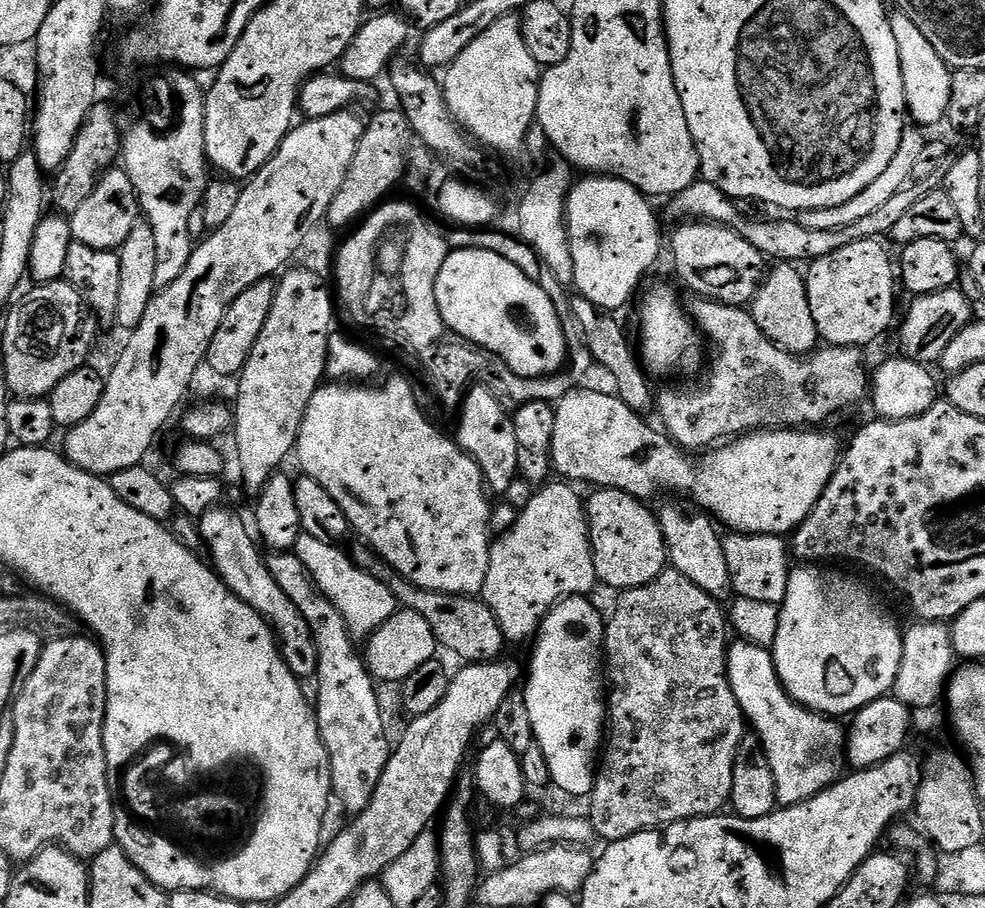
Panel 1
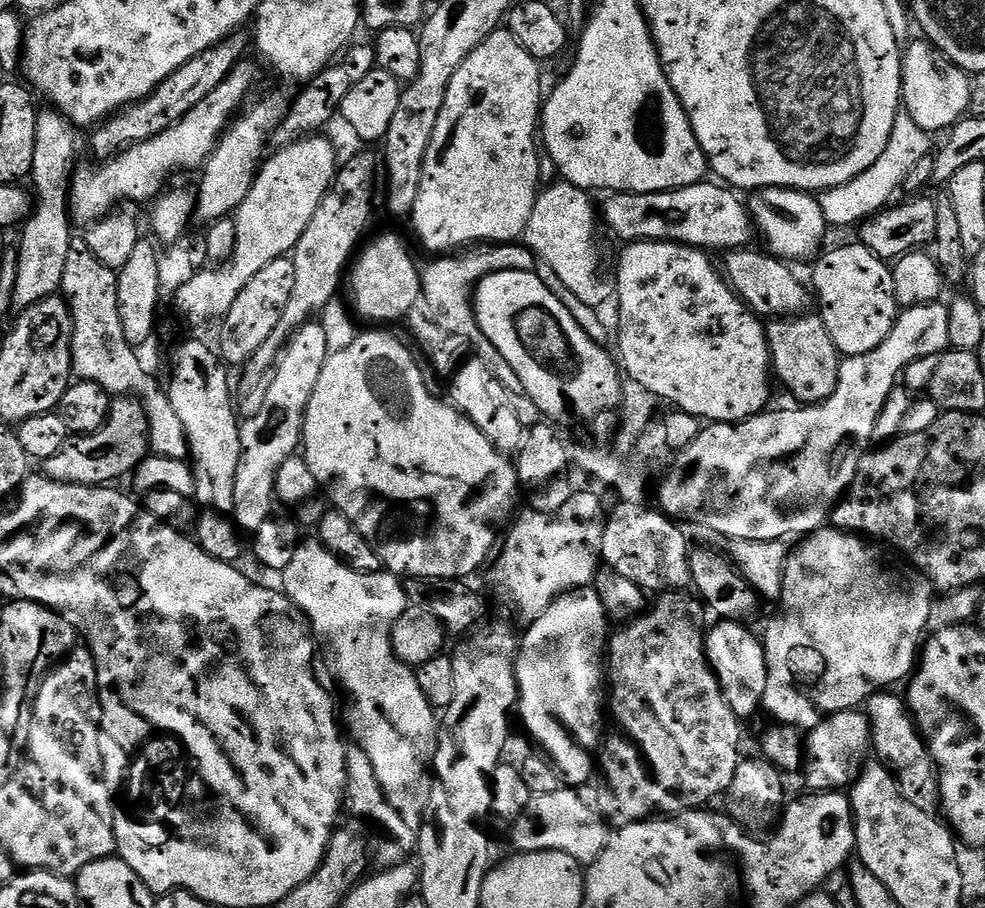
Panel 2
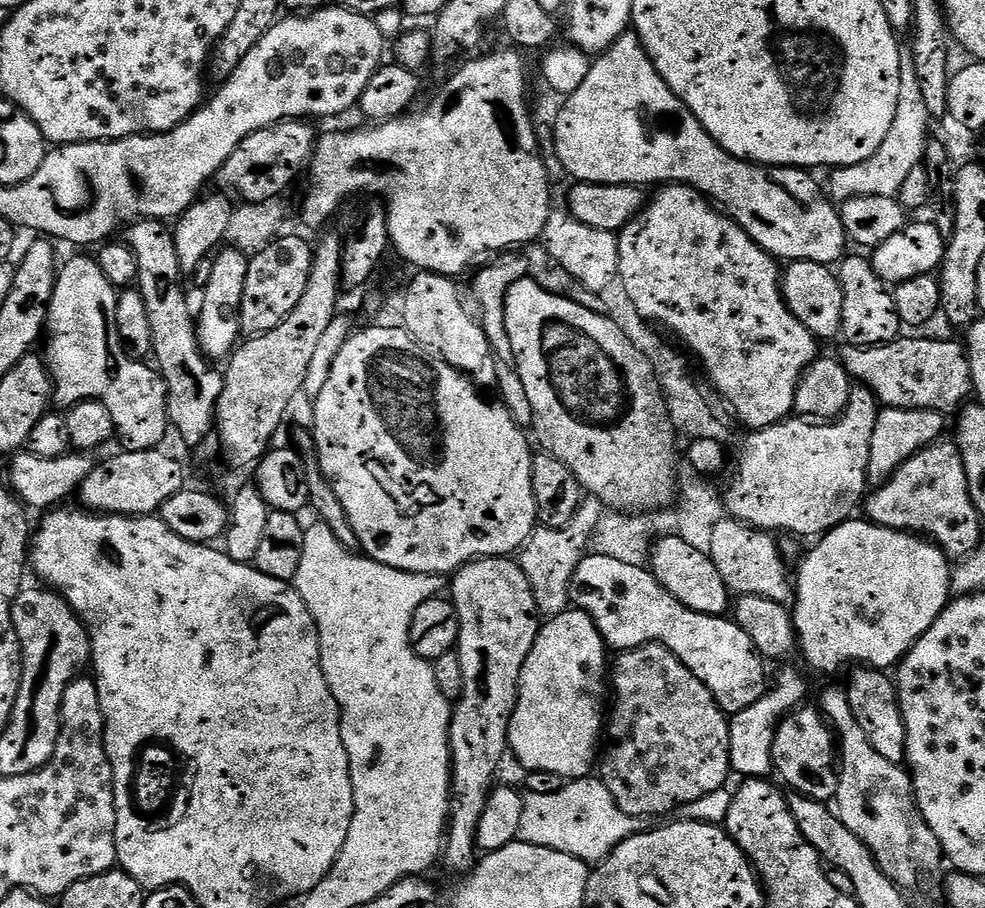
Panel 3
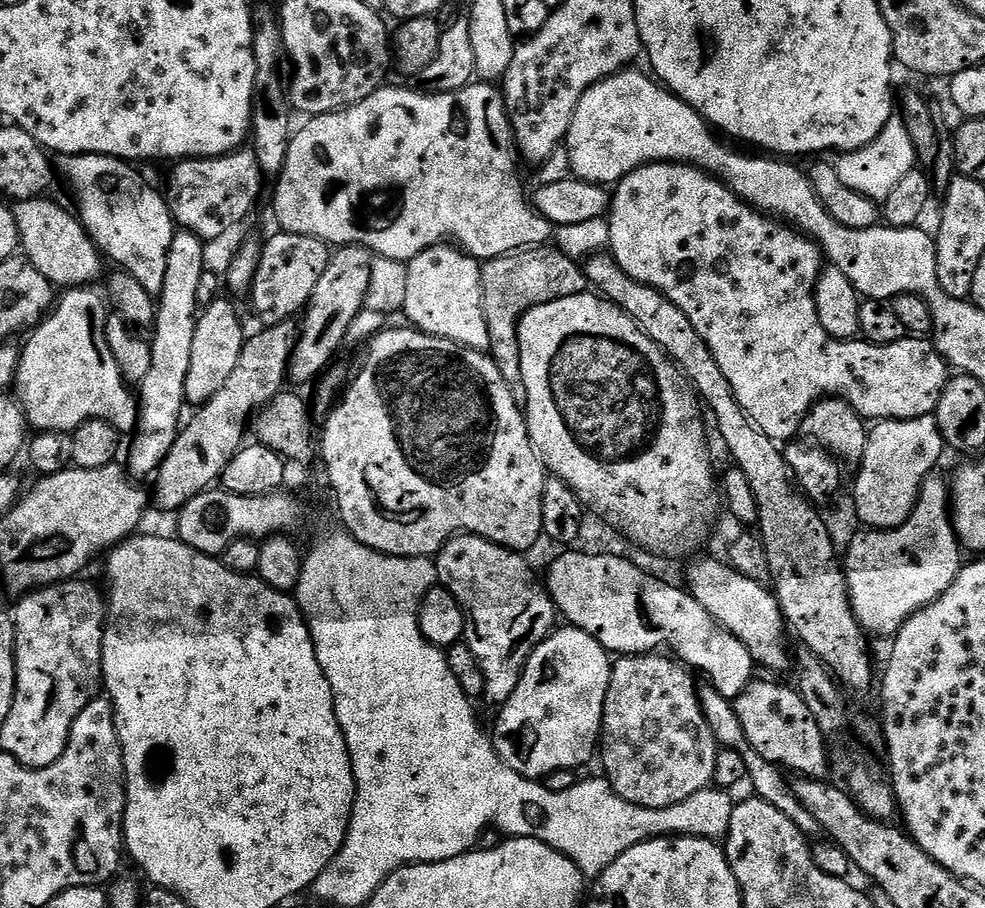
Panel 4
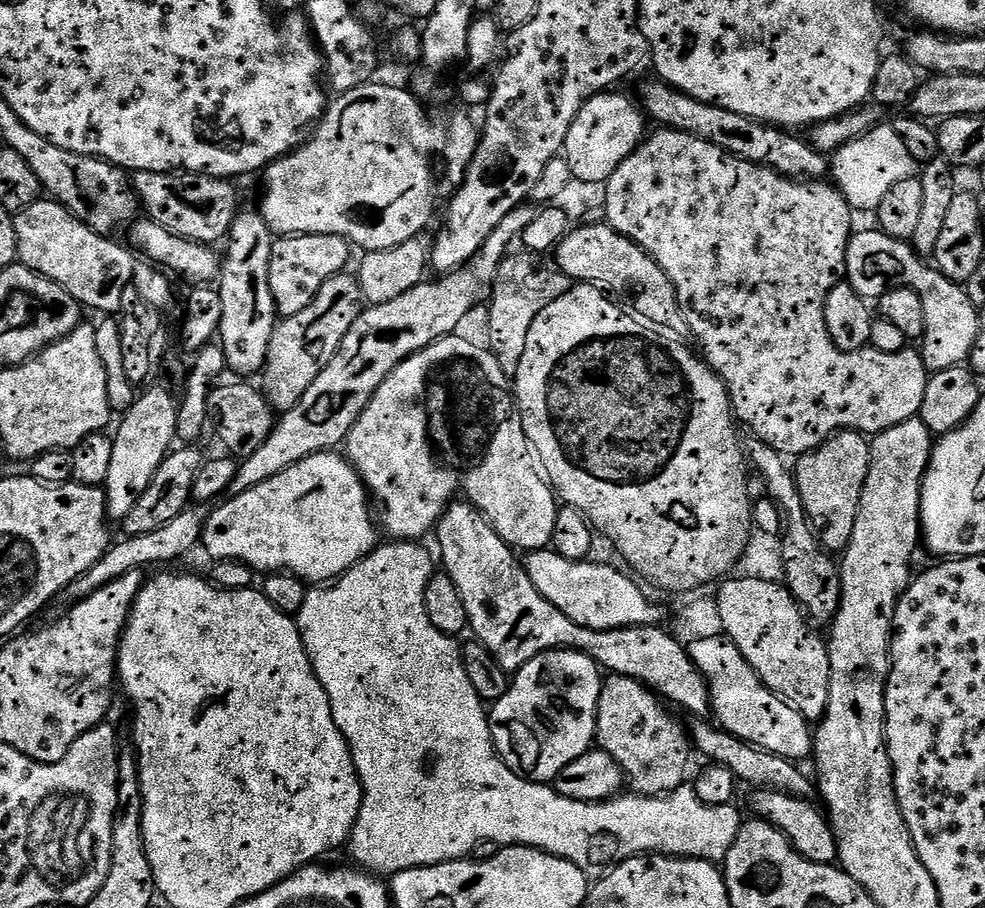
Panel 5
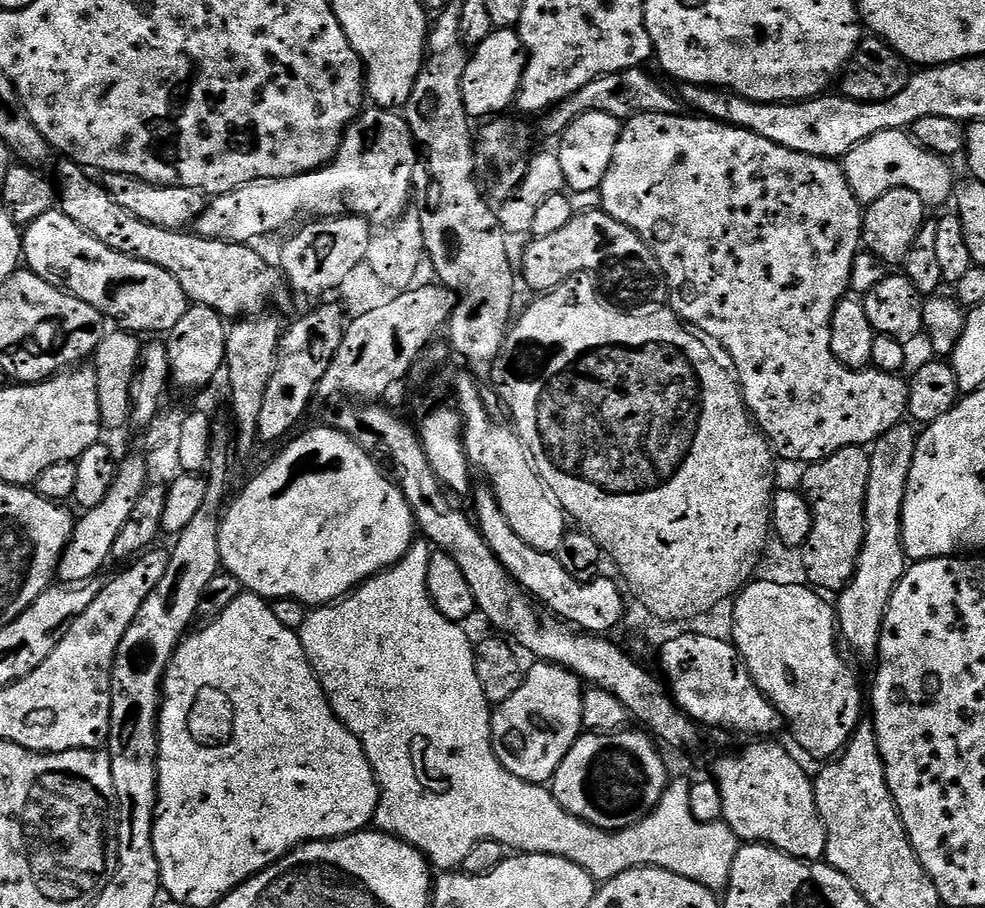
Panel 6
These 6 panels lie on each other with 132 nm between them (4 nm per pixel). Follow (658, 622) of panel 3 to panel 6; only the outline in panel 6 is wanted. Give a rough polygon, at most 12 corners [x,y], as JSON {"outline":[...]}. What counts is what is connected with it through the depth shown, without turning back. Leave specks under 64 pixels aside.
{"outline":[[491,487],[476,527],[551,615],[589,634],[620,628],[621,585],[570,578],[559,555],[514,534]]}

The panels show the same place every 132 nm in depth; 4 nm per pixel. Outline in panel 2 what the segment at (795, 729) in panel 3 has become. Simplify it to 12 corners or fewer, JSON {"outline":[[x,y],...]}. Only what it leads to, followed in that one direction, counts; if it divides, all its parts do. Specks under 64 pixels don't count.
{"outline":[[863,711],[828,716],[806,736],[813,793],[847,789],[866,767]]}

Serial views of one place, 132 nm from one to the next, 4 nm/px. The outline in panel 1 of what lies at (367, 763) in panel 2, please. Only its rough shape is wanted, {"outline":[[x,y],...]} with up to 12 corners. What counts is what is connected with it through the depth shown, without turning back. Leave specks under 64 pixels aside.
{"outline":[[303,534],[294,549],[353,637],[395,614],[388,585],[343,547]]}

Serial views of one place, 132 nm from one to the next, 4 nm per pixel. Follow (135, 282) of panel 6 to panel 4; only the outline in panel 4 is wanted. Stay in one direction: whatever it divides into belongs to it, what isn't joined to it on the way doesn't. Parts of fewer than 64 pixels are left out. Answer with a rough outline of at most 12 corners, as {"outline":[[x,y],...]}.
{"outline":[[48,198],[12,209],[25,259],[53,287],[94,283],[102,258]]}

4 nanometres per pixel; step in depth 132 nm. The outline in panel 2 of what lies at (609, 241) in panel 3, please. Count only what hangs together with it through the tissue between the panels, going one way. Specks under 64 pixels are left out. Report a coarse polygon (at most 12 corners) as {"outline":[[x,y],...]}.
{"outline":[[565,180],[537,195],[524,244],[583,304],[598,274],[594,208]]}

